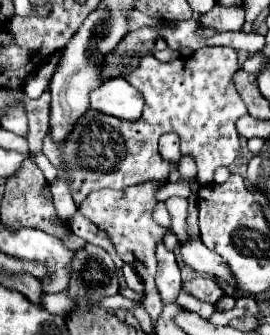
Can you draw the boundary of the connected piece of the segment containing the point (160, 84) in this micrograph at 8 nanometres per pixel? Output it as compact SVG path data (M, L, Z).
M202 46L192 52L190 58L176 58L170 62L160 62L146 52L138 58L138 66L132 72L122 74L144 96L146 104L138 120L126 122L88 110L82 120L78 120L78 126L74 126L74 134L70 134L70 142L62 146L62 150L46 136L42 152L56 168L62 158L74 166L74 182L70 184L74 200L80 204L92 190L122 190L138 182L168 178L172 164L164 162L158 154L158 138L166 132L174 132L180 136L182 154L192 154L196 158L198 180L206 186L214 180L214 170L230 166L240 152L234 124L246 114L246 106L234 90L234 70L238 70L238 54L228 46Z

